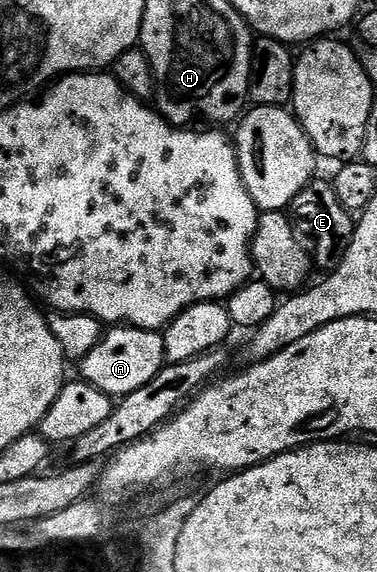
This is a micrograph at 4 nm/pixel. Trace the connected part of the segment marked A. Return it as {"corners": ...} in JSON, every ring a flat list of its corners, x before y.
{"corners":[[116,324,100,338,94,348,78,364,79,377,103,394,119,400,130,392,138,392,166,365,164,335,155,330,139,330,136,326]]}

